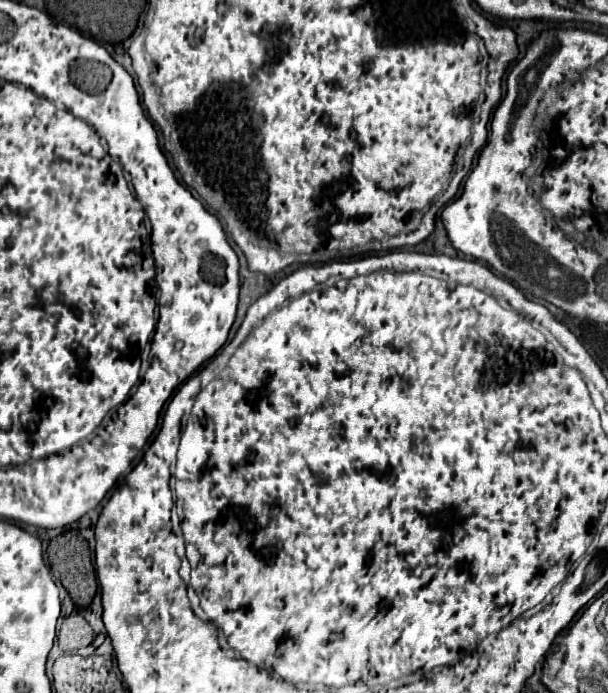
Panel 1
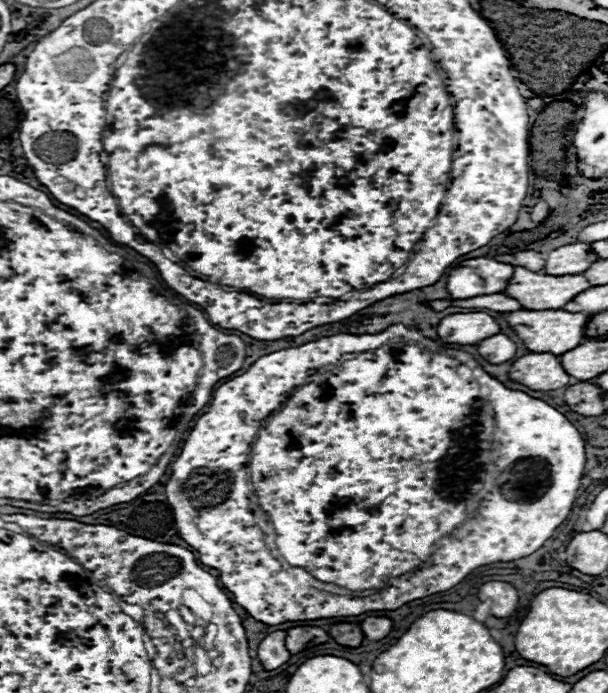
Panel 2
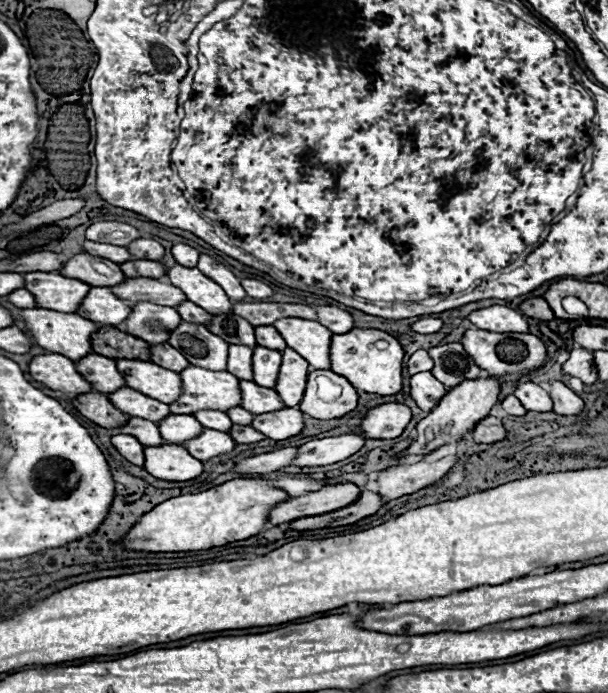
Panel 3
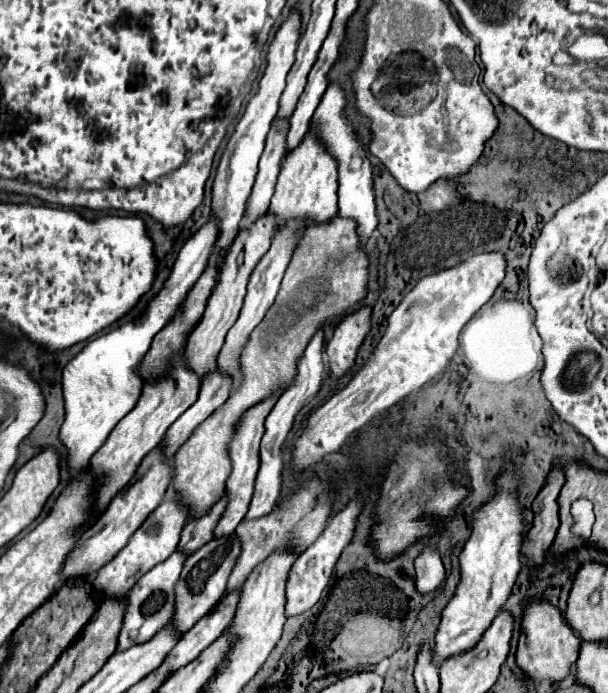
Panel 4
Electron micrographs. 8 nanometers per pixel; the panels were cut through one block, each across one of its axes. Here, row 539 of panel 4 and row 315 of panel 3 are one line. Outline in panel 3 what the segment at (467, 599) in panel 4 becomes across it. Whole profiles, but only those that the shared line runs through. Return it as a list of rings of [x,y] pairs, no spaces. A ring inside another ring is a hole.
[[[490,306],[482,310],[474,310],[468,320],[480,328],[480,330],[490,330],[490,332],[518,332],[526,334],[528,332],[528,322],[526,318],[506,306]]]

